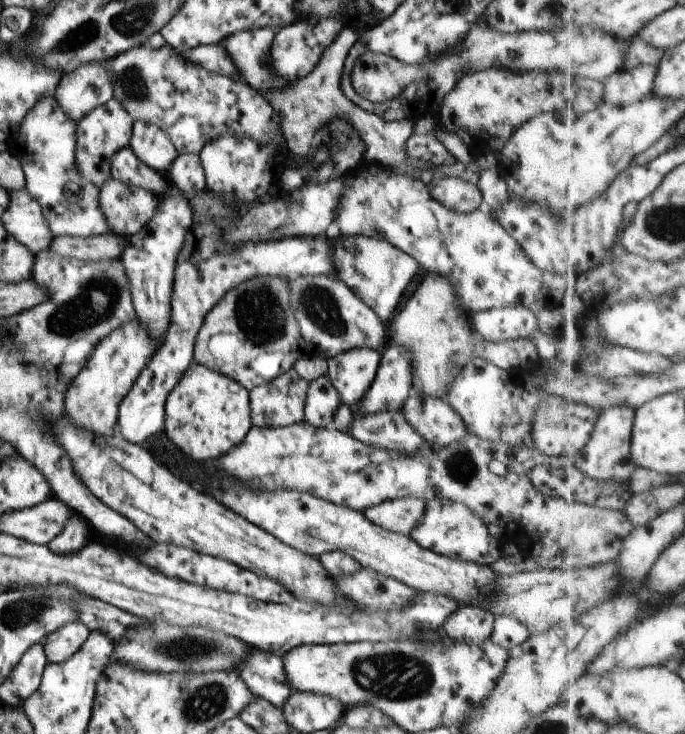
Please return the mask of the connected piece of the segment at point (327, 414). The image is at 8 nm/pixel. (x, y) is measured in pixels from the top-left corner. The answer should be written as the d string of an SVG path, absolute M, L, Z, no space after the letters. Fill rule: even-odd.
M328 375L316 378L310 383L305 402L305 420L313 427L331 426L340 406L340 394Z

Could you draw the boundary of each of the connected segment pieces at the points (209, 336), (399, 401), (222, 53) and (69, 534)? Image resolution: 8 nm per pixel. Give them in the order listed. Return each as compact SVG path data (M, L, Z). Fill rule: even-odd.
M254 276L230 290L203 319L194 344L194 362L254 390L288 372L305 350L290 306L289 278Z
M387 344L382 351L380 366L378 367L376 376L372 381L372 386L368 388L364 398L355 406L350 406L352 414L378 414L378 412L388 412L393 410L401 410L404 402L408 400L408 395L412 393L412 382L414 382L414 374L412 374L412 356L408 354L408 350L404 346L398 344Z
M222 41L218 44L200 45L192 50L181 52L181 54L184 60L188 60L196 66L202 66L212 73L233 79L239 78L240 70L234 66L234 62L232 62L230 54L226 52Z
M73 512L72 518L66 522L64 530L47 545L56 554L74 554L82 550L91 540L93 529L81 516Z

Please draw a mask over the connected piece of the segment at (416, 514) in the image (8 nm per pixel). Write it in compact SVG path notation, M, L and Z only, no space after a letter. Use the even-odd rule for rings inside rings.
M406 497L394 500L385 500L370 508L362 514L378 526L390 532L409 536L414 526L422 520L426 510L426 503L416 497Z

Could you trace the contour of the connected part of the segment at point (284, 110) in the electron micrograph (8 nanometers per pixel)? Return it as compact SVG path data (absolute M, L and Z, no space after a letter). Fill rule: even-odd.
M345 26L336 40L322 53L316 68L304 78L295 80L290 86L282 88L282 90L268 90L263 92L264 97L270 102L270 106L274 106L274 110L280 116L280 126L282 126L282 135L284 136L287 149L291 154L303 157L314 148L316 138L321 129L330 122L334 122L336 118L348 122L364 140L366 146L366 154L364 159L367 162L376 162L386 167L392 167L396 171L402 172L414 178L418 178L425 185L430 185L434 180L440 180L445 177L463 178L466 182L477 184L480 170L496 167L496 154L488 152L486 156L480 156L469 164L455 161L454 164L441 164L436 166L426 160L414 160L406 154L406 141L414 132L413 120L387 121L377 114L366 112L356 104L352 104L340 90L340 80L343 73L343 64L346 56L350 52L352 45L358 40L359 31L356 27Z

